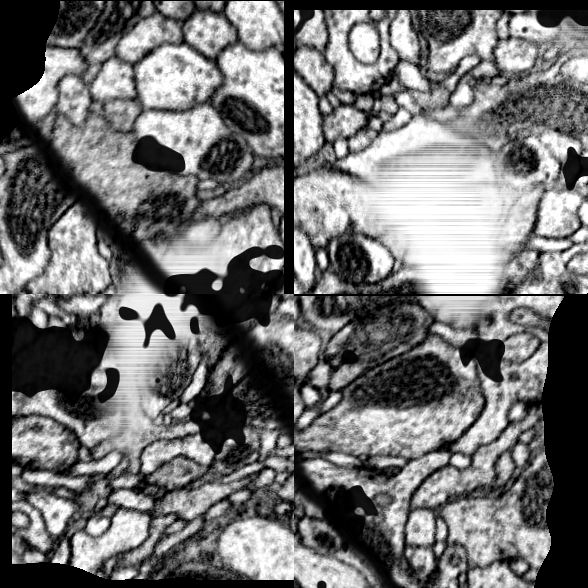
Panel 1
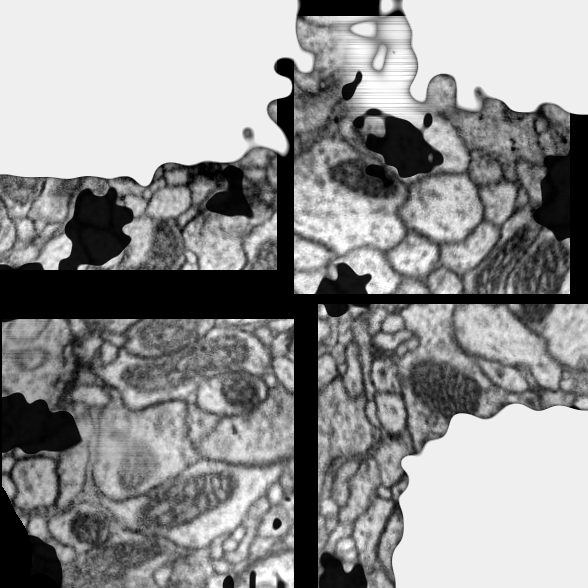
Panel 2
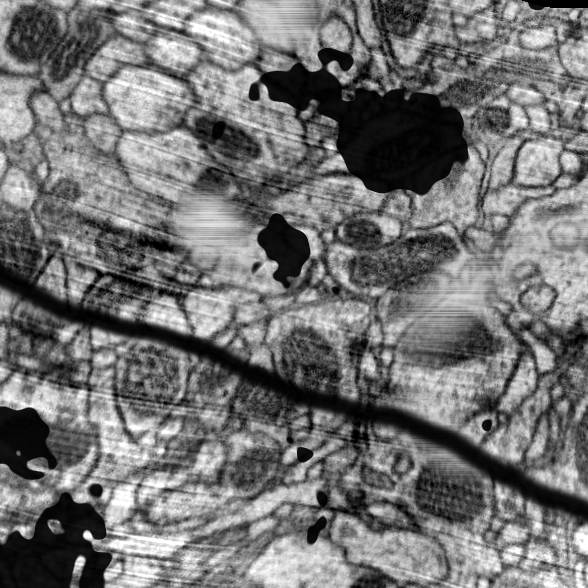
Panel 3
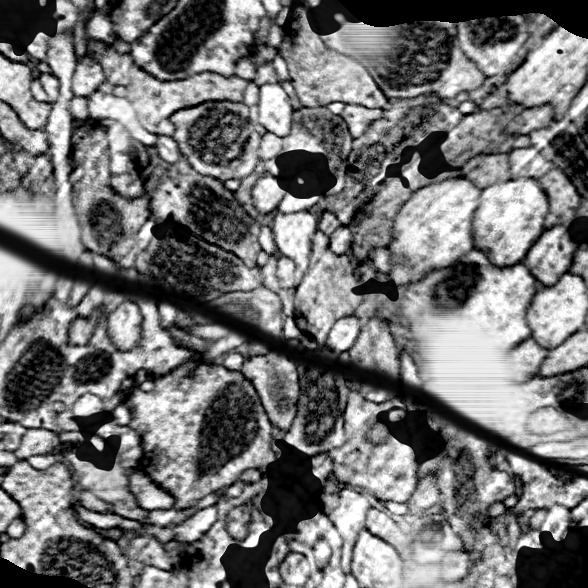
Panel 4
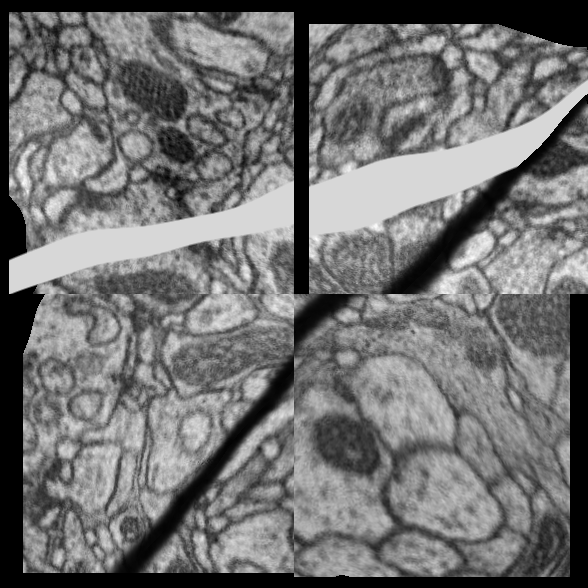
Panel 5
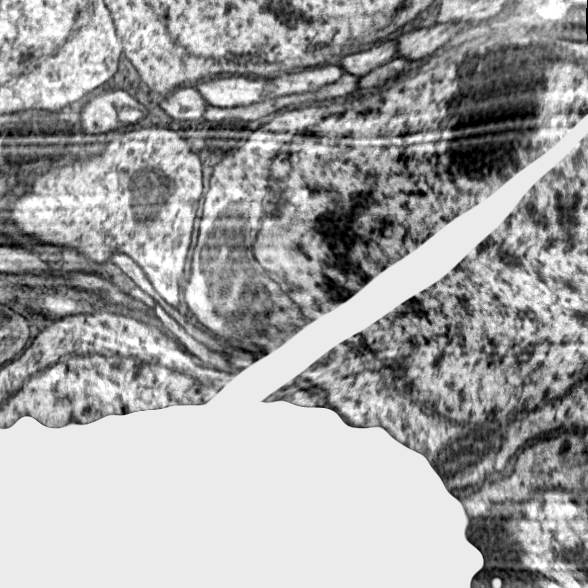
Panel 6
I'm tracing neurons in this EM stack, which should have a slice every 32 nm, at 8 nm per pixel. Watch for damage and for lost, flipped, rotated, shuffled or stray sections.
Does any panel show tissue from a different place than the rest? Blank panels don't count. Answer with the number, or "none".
6

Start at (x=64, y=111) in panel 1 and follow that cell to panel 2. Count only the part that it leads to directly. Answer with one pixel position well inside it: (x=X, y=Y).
(x=532, y=177)

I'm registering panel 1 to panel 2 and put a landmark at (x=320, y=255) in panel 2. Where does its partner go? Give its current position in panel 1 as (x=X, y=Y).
(x=298, y=59)

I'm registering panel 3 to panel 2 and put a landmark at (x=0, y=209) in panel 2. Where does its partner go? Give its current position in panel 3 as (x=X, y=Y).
(x=281, y=362)

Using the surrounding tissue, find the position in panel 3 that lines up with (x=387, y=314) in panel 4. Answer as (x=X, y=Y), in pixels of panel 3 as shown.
(x=269, y=198)

